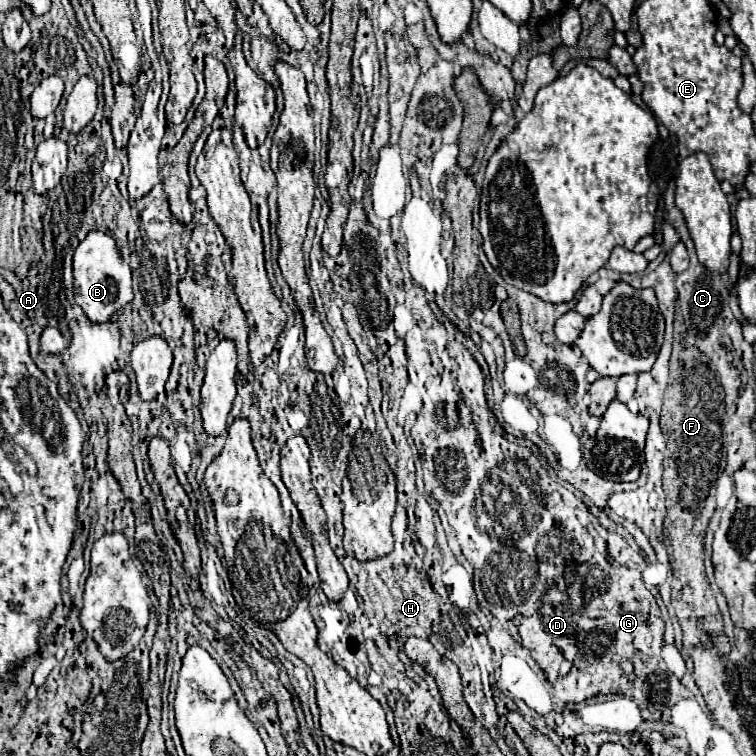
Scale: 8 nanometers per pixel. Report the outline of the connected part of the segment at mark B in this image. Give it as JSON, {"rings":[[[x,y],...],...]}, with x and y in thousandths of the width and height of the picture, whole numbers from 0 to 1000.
{"rings":[[[120,306],[99,329],[97,337],[97,369],[99,369],[99,401],[112,411],[120,427],[139,427],[147,417],[176,398],[173,356],[160,340],[155,321],[147,311]]]}

